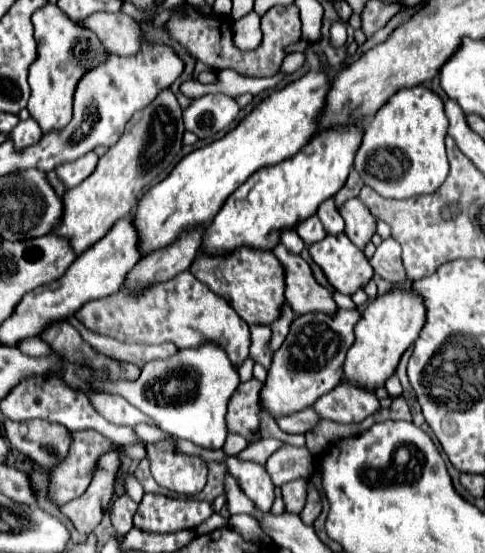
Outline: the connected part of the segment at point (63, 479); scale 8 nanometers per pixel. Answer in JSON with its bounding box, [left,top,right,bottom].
[48,431,120,505]

